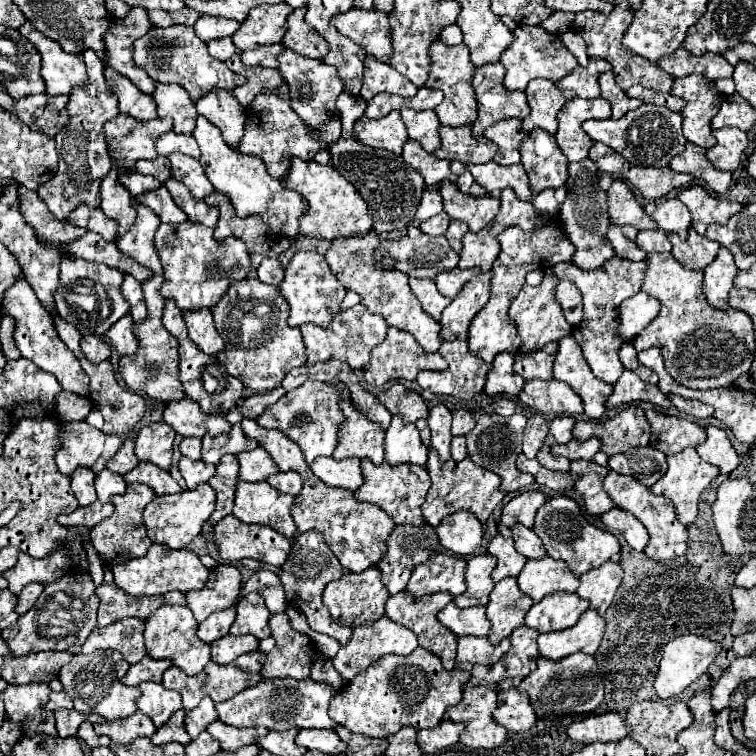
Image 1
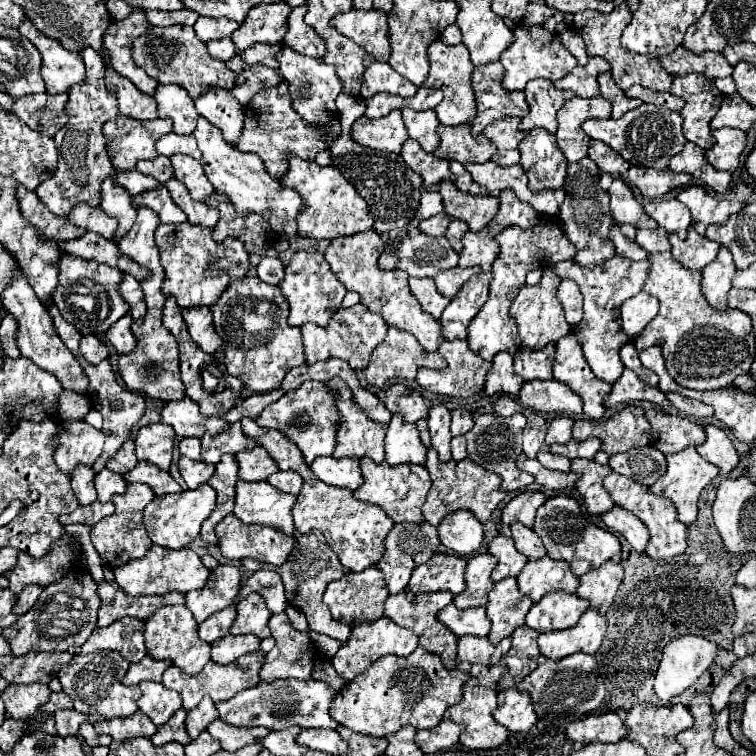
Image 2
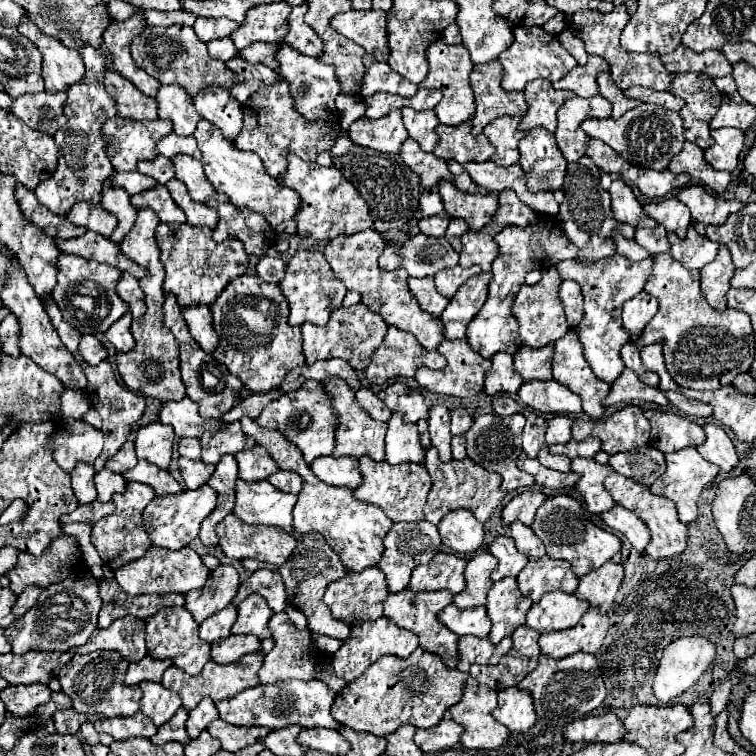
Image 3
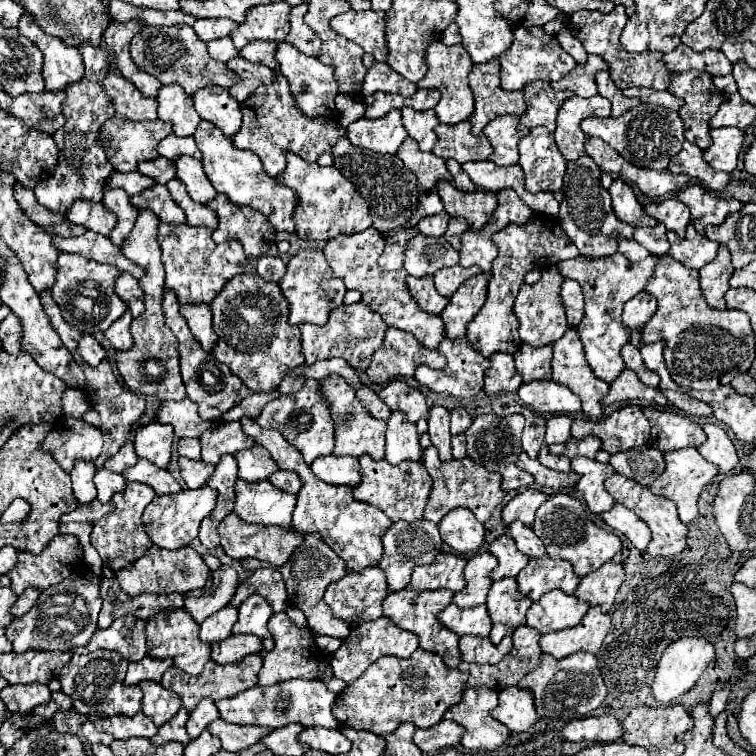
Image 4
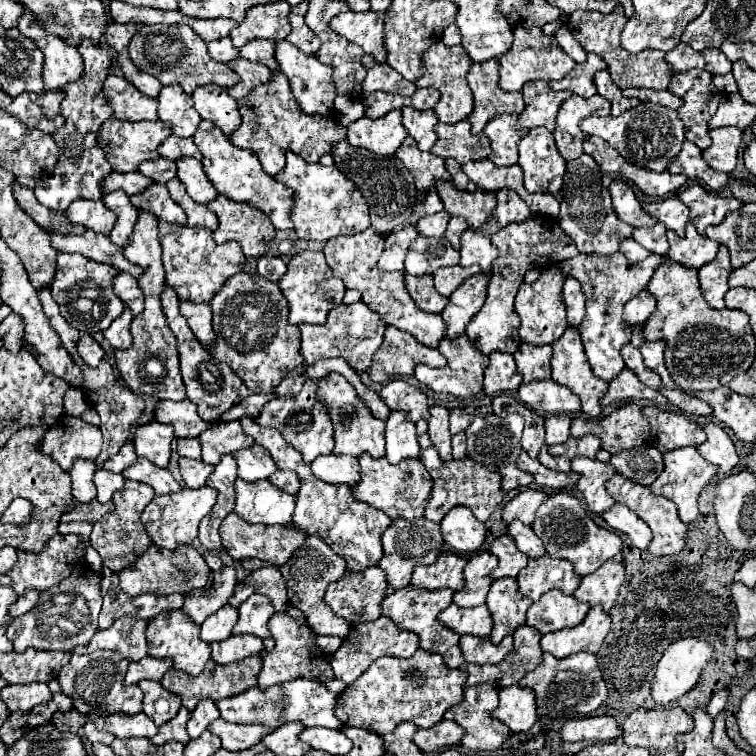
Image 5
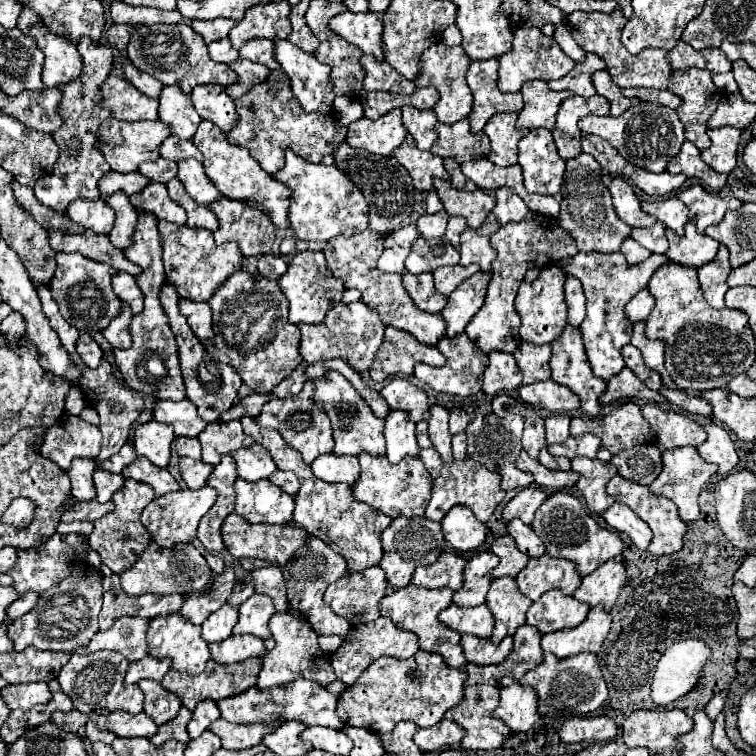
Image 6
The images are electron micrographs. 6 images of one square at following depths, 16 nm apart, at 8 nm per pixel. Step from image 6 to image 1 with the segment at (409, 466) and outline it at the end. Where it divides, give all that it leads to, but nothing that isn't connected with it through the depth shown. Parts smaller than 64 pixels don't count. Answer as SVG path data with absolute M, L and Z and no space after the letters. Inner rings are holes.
M366 458L366 460L362 460L362 476L364 476L364 484L354 492L356 500L380 506L396 524L414 524L414 526L424 524L424 516L422 516L420 508L422 508L422 504L426 500L426 492L430 488L430 476L428 476L426 468L412 466L412 464L390 466L386 462L376 466L376 464L372 464L372 460Z

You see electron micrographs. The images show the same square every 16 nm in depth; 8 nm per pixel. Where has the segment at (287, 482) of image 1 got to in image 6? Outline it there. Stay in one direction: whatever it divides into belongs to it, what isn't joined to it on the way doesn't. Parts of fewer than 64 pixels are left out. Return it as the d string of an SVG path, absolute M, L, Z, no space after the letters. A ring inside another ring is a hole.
M276 470L270 478L268 478L272 484L276 484L276 486L280 486L286 494L296 494L298 492L298 488L300 488L300 482L298 482L298 478L296 478L296 474L294 472L284 472L284 470Z

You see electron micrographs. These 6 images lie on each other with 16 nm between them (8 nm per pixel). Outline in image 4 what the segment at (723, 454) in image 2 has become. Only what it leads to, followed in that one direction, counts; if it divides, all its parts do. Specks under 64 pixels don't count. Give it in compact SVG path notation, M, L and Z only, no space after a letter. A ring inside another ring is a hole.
M706 424L704 432L708 438L704 444L698 446L698 452L702 454L704 460L716 464L722 474L728 474L738 464L738 456L732 440L718 424Z

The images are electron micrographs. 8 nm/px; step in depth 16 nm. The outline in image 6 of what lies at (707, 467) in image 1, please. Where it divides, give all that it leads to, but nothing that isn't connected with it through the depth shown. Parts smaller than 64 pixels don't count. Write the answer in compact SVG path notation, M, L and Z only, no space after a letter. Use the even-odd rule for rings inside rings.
M684 446L684 448L672 448L662 452L662 472L660 476L650 484L650 490L658 496L666 496L670 498L676 506L678 506L678 514L684 522L692 522L698 518L700 508L698 508L698 494L702 490L702 486L706 484L706 480L716 474L716 464L704 462L700 458L700 454L696 452L694 446Z

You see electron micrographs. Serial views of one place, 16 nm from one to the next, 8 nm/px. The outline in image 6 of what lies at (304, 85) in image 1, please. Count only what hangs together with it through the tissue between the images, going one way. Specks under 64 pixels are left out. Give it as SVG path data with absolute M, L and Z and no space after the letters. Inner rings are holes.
M274 40L274 54L290 78L290 88L306 112L332 112L330 68L320 64L314 54L296 48L290 40Z

